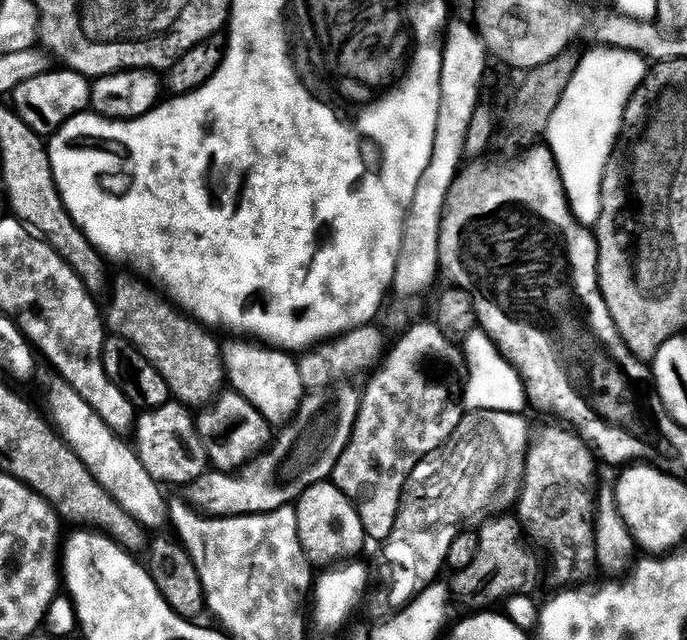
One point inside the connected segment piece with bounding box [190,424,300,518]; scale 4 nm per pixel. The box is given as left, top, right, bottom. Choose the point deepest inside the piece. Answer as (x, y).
(252, 492)

